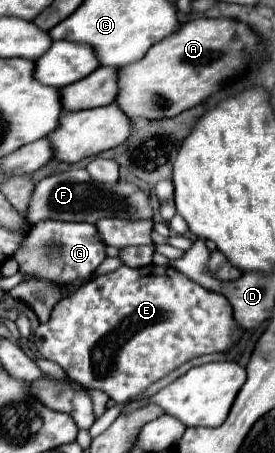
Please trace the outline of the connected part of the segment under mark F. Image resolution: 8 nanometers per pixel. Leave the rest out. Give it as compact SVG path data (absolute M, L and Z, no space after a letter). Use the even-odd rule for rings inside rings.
M70 169L58 175L50 175L36 185L36 191L30 201L28 219L36 225L42 219L60 219L60 221L88 221L96 223L102 217L118 219L152 219L154 209L148 193L130 181L118 181L114 185L96 183L86 169Z

